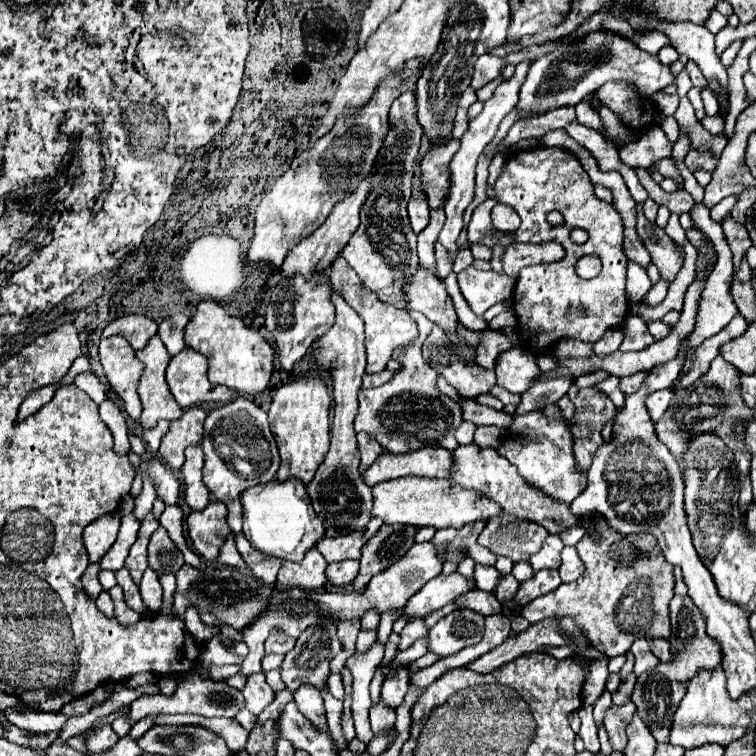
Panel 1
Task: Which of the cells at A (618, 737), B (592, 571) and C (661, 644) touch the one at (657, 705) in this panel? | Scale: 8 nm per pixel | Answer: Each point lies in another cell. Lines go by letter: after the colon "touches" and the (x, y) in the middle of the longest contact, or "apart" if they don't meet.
A: touches (635, 705)
B: touches (669, 609)
C: touches (670, 653)

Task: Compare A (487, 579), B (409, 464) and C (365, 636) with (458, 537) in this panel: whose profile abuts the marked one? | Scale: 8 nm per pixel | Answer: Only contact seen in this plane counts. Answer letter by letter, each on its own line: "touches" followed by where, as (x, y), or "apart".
A: touches (484, 564)
B: apart
C: apart

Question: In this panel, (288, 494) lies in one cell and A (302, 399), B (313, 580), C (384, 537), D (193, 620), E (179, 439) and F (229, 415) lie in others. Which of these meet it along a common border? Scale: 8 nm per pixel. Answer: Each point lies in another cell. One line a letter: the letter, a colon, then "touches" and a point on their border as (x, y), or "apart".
A: touches (291, 477)
B: touches (301, 559)
C: apart
D: apart
E: apart
F: touches (242, 504)

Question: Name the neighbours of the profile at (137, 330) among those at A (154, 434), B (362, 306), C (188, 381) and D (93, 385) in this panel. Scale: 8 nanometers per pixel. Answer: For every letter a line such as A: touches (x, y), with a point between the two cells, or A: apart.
A: apart
B: apart
C: apart
D: apart

